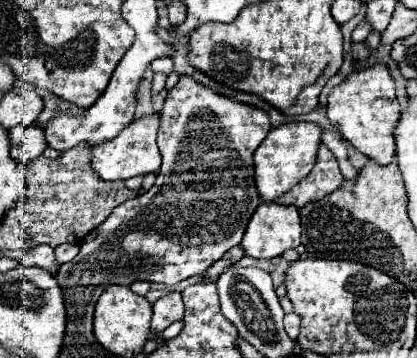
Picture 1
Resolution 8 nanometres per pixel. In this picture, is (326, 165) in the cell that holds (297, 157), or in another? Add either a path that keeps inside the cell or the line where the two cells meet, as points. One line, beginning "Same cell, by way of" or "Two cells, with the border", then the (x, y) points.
Two cells, with the border (273, 202), (276, 197), (282, 196), (286, 191), (293, 189), (294, 185), (297, 185), (302, 179), (309, 176), (316, 164), (319, 146), (322, 144)

